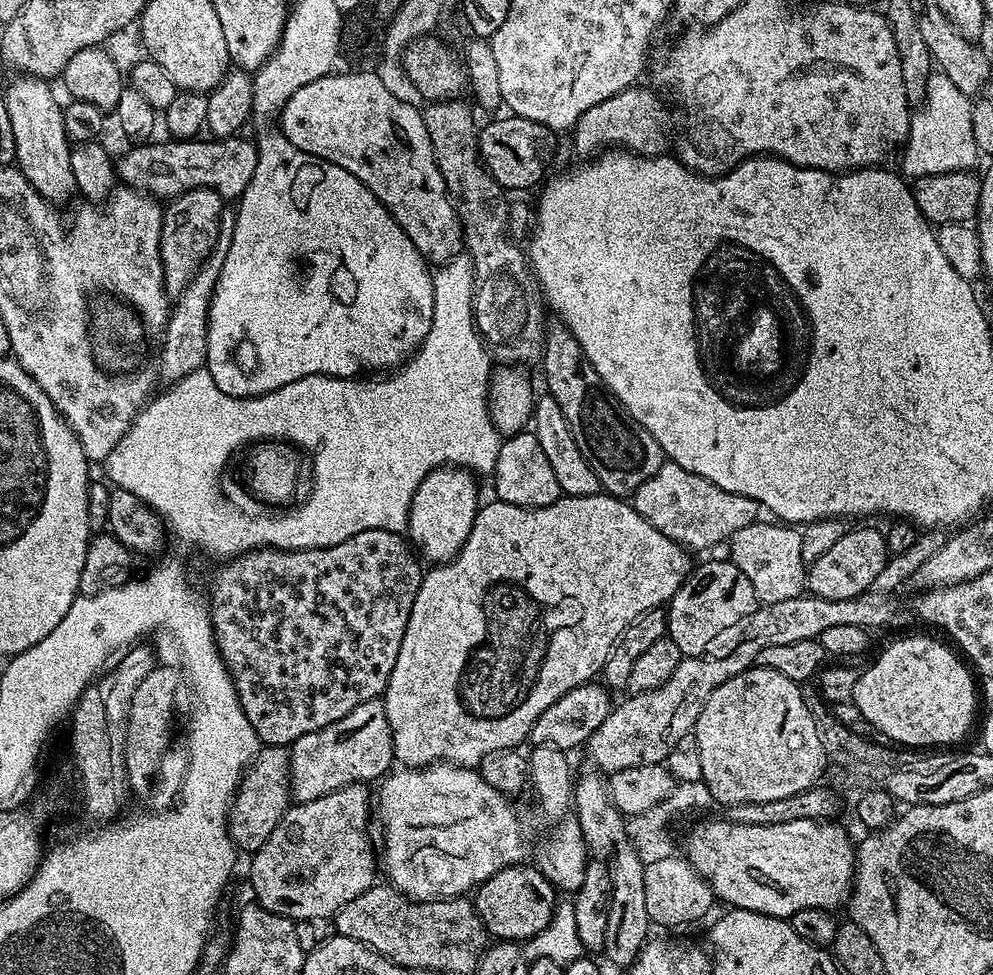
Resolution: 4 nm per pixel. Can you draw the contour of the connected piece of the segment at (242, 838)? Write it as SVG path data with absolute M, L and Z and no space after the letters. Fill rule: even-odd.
M269 744L261 747L256 753L256 759L244 769L244 777L240 780L240 786L236 789L236 796L232 799L232 809L228 812L228 835L232 837L232 843L241 853L251 854L257 852L274 834L274 826L282 822L282 818L290 807L290 785L288 783L288 753L287 747L279 744Z

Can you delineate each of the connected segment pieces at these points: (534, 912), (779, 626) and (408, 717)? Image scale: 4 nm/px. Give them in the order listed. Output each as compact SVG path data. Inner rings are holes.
M523 863L498 870L498 874L494 874L475 889L476 912L480 915L489 937L497 941L527 942L537 936L556 913L557 889L540 873L539 867L528 867L527 863Z
M869 590L861 596L855 596L849 600L827 600L811 594L805 594L798 598L786 598L786 602L774 602L773 604L760 604L742 622L734 622L734 626L726 626L722 634L714 634L714 638L708 640L704 647L704 653L700 656L685 656L681 659L678 670L658 686L658 690L646 690L629 695L629 700L618 703L611 709L609 716L588 739L586 751L593 760L595 767L601 773L611 774L618 770L626 770L630 766L650 766L651 764L664 764L668 759L670 750L678 743L678 738L689 735L695 729L698 722L698 714L702 714L702 706L706 706L706 698L722 686L730 678L742 674L747 668L756 664L758 654L766 650L766 646L786 646L786 642L806 642L807 640L819 640L830 626L858 626L875 630L880 628L892 616L891 595L885 595L880 590Z
M601 494L599 496L561 495L550 506L523 508L493 499L477 511L474 526L457 556L444 563L429 567L424 572L418 594L414 598L414 610L406 622L406 634L394 662L394 670L382 697L386 710L386 722L390 722L390 734L394 742L394 757L404 768L424 768L428 764L456 764L459 768L476 768L489 756L521 747L523 740L532 735L532 727L538 718L550 709L554 702L575 687L589 683L592 676L603 669L610 650L618 638L646 610L667 605L680 583L692 571L693 561L688 561L689 549L666 538L662 530L654 530L642 514L638 514L627 499Z

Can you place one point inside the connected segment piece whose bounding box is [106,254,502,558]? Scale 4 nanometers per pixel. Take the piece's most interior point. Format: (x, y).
(371, 442)

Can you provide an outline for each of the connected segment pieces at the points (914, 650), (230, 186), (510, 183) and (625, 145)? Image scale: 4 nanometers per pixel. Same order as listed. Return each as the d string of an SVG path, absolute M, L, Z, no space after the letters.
M908 636L882 649L880 657L860 672L854 686L851 703L856 704L861 718L873 724L881 732L881 737L889 736L884 738L897 740L900 744L913 744L916 748L924 748L927 744L952 744L962 739L976 716L976 684L972 681L969 665L949 648L942 641L931 640L928 636Z
M241 138L204 139L168 142L172 144L137 143L121 160L119 157L117 177L127 187L137 188L157 198L171 198L195 188L209 188L225 201L235 201L246 190L250 178L254 178L254 166L258 166L255 143L251 139Z
M504 114L501 120L492 120L485 128L483 125L479 129L478 139L480 160L485 170L499 182L501 188L511 190L532 187L535 189L549 175L548 163L556 152L558 136L551 128L542 126L542 122L530 122L530 118Z
M633 86L614 94L614 98L606 98L606 102L598 102L598 106L590 106L582 118L578 118L575 128L571 129L572 144L581 152L581 157L588 158L601 150L615 146L620 150L636 153L637 156L658 156L669 151L668 135L672 132L672 116L668 108L648 88Z

